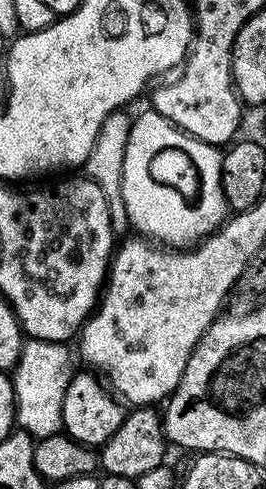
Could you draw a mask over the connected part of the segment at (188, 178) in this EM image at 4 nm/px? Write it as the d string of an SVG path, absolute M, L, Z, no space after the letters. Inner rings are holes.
M148 108L145 109L145 114L140 114L131 119L132 127L129 132L129 140L126 142L125 148L125 163L122 164L122 180L121 180L121 194L126 204L126 212L129 214L129 223L131 229L137 235L143 236L145 239L151 240L156 244L167 244L172 248L192 248L197 245L201 240L208 237L209 234L219 230L224 225L226 219L222 217L222 212L230 212L230 207L223 194L223 180L222 172L220 171L221 164L221 151L215 146L206 144L202 140L198 140L194 136L190 136L184 130L179 130L176 125L170 120L166 120L158 113L157 110ZM180 218L206 218L206 232L204 228L196 226L196 224L182 224Z

